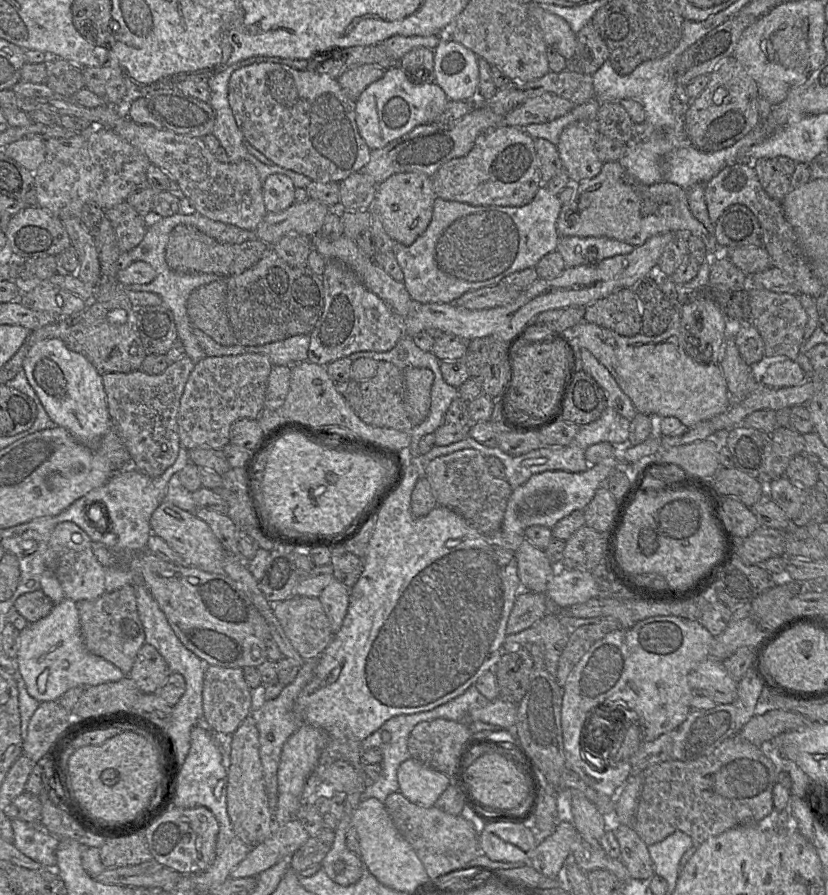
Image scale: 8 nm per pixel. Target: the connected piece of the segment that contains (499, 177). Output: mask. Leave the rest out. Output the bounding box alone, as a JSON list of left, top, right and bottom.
[431,126,542,206]

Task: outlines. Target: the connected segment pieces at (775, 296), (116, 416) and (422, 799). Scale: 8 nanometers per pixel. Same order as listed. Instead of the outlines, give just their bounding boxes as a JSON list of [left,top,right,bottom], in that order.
[[749,283,807,361],[102,355,195,478],[398,758,451,807]]

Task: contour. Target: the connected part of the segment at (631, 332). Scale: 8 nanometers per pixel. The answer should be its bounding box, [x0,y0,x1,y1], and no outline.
[583,288,641,336]

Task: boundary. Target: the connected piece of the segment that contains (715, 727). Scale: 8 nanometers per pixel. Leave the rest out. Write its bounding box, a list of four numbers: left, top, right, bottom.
[629,669,762,776]

